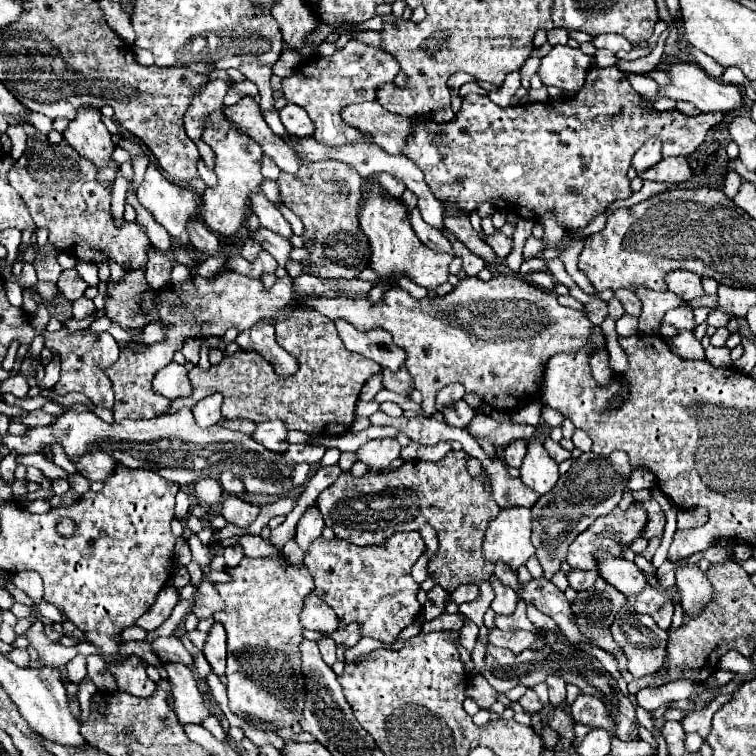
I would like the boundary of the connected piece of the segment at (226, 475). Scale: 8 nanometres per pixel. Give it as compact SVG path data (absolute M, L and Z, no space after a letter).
M222 472L219 480L222 488L230 494L242 494L244 492L242 477L235 476L231 472Z

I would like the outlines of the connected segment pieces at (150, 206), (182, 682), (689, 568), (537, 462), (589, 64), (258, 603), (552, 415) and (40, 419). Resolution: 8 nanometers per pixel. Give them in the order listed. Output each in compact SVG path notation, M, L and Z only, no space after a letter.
M150 164L148 170L146 170L146 174L144 174L144 182L140 184L136 196L138 196L140 204L142 204L146 210L152 212L152 216L156 218L156 222L162 224L174 240L178 240L180 244L188 246L188 242L190 242L188 238L190 238L190 236L188 236L188 232L186 232L186 224L188 224L190 218L194 218L194 216L198 214L198 200L196 200L196 196L194 196L194 192L192 192L190 188L182 188L182 186L172 184L170 180L166 180L166 178L160 174L160 170L158 170L154 164Z
M164 662L164 668L168 672L168 682L172 684L172 696L176 700L176 716L180 724L200 724L204 718L208 718L208 708L198 692L192 670L168 662Z
M686 560L676 562L676 564L678 564L674 568L676 586L680 590L684 614L688 614L688 616L698 614L708 604L712 586L710 586L706 574L698 568L698 564L688 564Z
M530 440L528 452L520 466L522 482L538 494L546 494L558 482L558 464L546 454L542 440Z
M554 46L550 54L542 58L538 74L544 86L558 86L566 92L578 92L586 82L586 74L594 66L594 56L582 54L580 48Z
M244 556L242 562L234 568L226 568L230 574L230 582L216 584L214 588L222 596L226 608L218 614L214 614L214 620L218 620L228 634L228 664L226 664L226 678L228 678L228 700L230 710L244 718L244 716L256 716L262 722L272 722L274 726L282 728L284 724L294 724L302 716L304 708L304 676L300 670L300 650L298 644L302 638L302 626L300 626L300 612L304 606L304 598L314 590L314 580L310 578L310 572L306 566L292 566L284 556L278 558L248 558Z
M542 406L542 418L544 418L544 422L550 424L552 428L554 428L554 426L560 426L562 420L564 420L564 416L562 416L558 410L548 408L548 406Z
M34 410L34 412L30 412L30 414L24 414L22 418L20 418L20 416L16 416L16 418L22 420L22 424L26 424L26 428L50 426L50 424L56 420L56 416L50 416L50 414L46 414L44 410Z

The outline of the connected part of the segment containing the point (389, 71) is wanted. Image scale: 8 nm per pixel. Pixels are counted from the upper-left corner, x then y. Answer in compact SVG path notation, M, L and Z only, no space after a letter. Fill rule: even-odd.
M348 42L332 56L318 56L312 66L282 80L282 94L288 102L304 108L316 126L314 138L328 146L342 146L350 142L370 142L368 136L346 126L340 118L340 110L352 102L366 102L376 98L376 90L384 82L392 82L398 74L398 62L382 48L366 46L362 42Z

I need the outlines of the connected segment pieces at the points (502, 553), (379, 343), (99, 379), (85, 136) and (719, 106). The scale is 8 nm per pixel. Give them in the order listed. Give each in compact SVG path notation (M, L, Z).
M504 508L490 522L484 538L484 556L488 562L504 562L518 570L532 554L530 542L532 514L528 508Z
M336 320L336 328L350 352L358 352L364 358L370 358L378 362L382 368L388 368L392 372L396 372L406 364L406 352L392 344L392 338L388 332L384 330L358 332L348 322L342 322L342 320Z
M62 328L58 332L46 332L46 348L50 348L52 352L58 352L60 362L62 362L60 382L54 386L54 390L58 394L64 396L68 392L82 392L100 408L114 406L114 390L112 390L112 384L106 376L106 368L118 360L120 346L110 334L106 334L106 332L84 334L82 330L78 330L74 336L70 336L66 332L66 328Z
M80 108L76 120L70 122L64 132L64 140L86 160L94 162L98 168L98 182L104 186L114 184L118 164L112 160L114 142L104 122L100 120L100 112L92 108Z
M674 62L668 66L668 76L670 84L664 88L658 88L658 98L672 98L672 100L684 100L692 102L700 112L722 112L728 116L734 116L742 104L742 94L740 88L734 84L722 84L710 78L698 64L692 62Z

